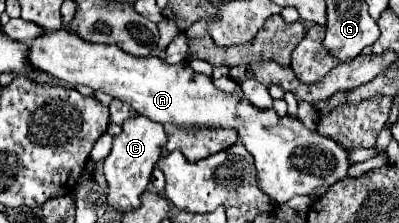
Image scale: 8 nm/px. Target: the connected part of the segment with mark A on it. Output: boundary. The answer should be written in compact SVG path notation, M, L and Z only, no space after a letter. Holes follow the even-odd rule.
M66 28L44 32L40 38L32 40L28 46L28 62L34 64L36 70L64 80L70 86L84 84L92 90L102 90L112 98L130 104L140 116L146 116L152 122L170 122L180 128L220 126L238 130L238 140L254 156L256 176L262 192L276 204L284 204L298 194L308 196L320 184L332 186L334 182L346 178L350 168L346 150L334 140L304 128L300 120L292 120L288 116L278 118L274 110L256 110L246 98L238 100L236 96L226 96L212 84L212 78L196 74L186 62L170 66L156 56L136 58L118 46L86 42ZM322 156L330 156L334 164L324 176L314 172L314 166Z

